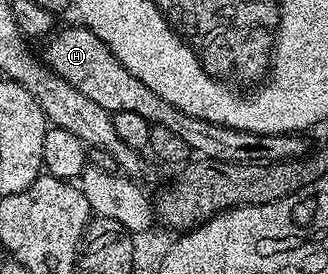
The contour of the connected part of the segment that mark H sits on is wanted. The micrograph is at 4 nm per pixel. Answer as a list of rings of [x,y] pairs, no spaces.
[[[75,24],[76,26],[68,26],[57,29],[55,33],[47,39],[48,47],[42,53],[42,61],[48,69],[53,70],[58,76],[62,76],[62,80],[66,80],[66,84],[74,84],[74,88],[78,88],[78,92],[82,92],[82,96],[86,96],[90,100],[94,100],[94,104],[102,104],[102,108],[106,108],[109,112],[138,112],[138,116],[142,116],[142,120],[146,120],[149,126],[161,126],[174,132],[179,138],[188,145],[189,151],[193,155],[199,156],[201,159],[210,162],[225,162],[226,164],[278,164],[286,160],[298,160],[306,158],[310,153],[310,145],[303,133],[298,134],[259,134],[258,132],[246,132],[245,130],[235,130],[234,128],[226,128],[219,126],[208,120],[202,120],[198,116],[190,116],[190,112],[182,112],[178,108],[174,108],[174,104],[162,100],[162,96],[158,96],[158,92],[146,88],[146,84],[142,84],[142,80],[138,80],[138,76],[134,76],[134,72],[130,72],[130,68],[126,68],[116,59],[114,52],[110,52],[110,48],[106,48],[106,44],[102,44],[102,40],[98,40],[98,36],[94,36],[94,32],[90,32],[87,26],[83,24]]]

